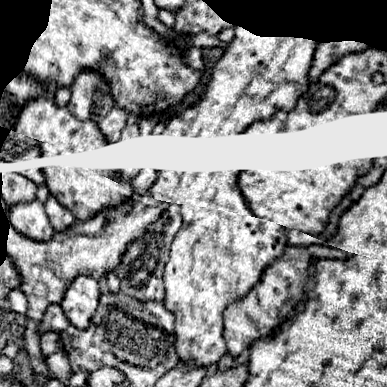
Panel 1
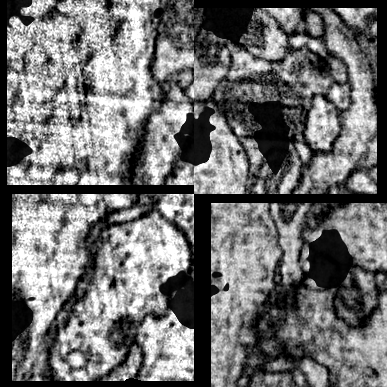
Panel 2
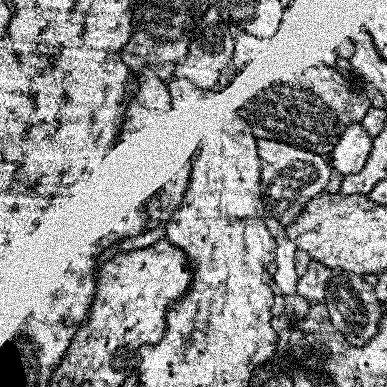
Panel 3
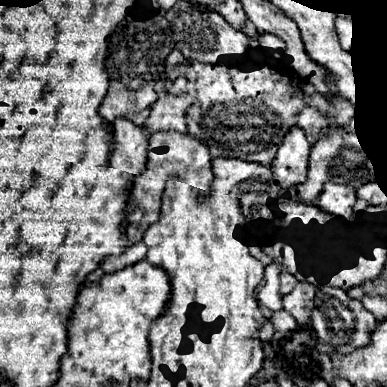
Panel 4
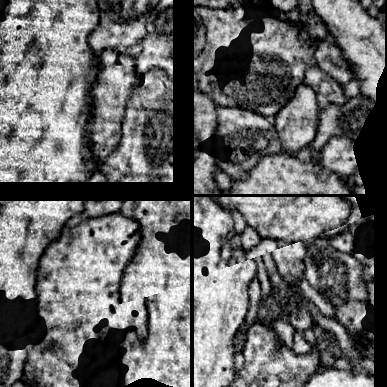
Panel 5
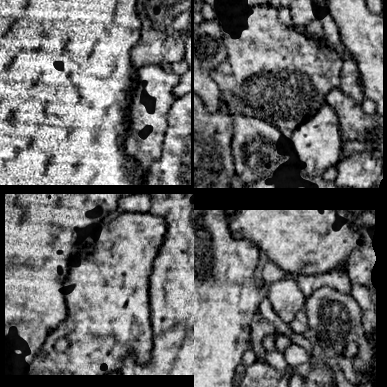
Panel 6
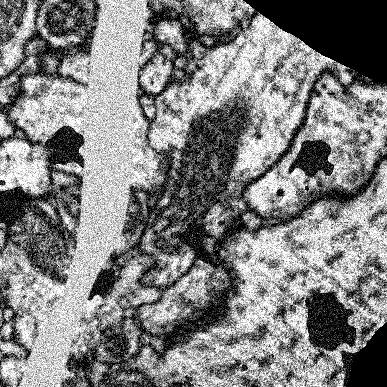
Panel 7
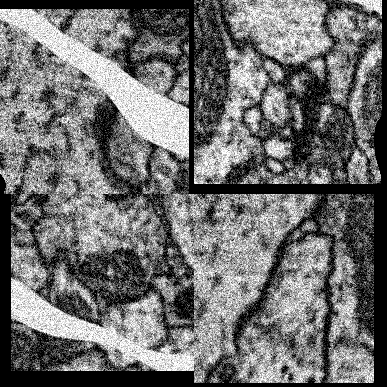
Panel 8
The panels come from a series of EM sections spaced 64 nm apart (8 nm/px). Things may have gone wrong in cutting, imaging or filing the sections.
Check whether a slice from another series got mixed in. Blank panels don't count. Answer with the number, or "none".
none

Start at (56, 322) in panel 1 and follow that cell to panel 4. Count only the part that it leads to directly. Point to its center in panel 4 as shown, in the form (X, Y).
(311, 120)

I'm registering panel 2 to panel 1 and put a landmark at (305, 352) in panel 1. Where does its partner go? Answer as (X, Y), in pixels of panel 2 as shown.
(110, 113)

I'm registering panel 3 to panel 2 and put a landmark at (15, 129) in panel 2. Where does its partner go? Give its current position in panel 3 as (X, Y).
(0, 129)

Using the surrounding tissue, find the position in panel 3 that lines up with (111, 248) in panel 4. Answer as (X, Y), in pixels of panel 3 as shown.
(134, 228)

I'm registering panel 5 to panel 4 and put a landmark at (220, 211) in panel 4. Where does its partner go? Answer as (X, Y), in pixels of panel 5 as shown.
(199, 158)

